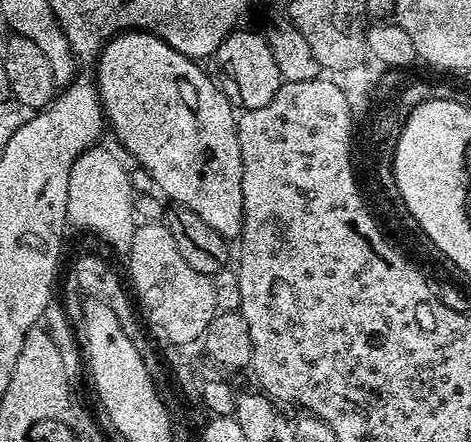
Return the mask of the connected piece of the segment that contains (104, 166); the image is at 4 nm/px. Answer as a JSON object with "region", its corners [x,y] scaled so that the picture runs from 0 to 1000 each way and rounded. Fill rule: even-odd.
{"region":[[[221,330],[183,335],[159,360],[146,385],[146,448],[142,450],[142,493],[155,509],[212,534],[236,561],[255,575],[268,572],[282,548],[291,514],[287,443],[278,428],[272,382]]]}

